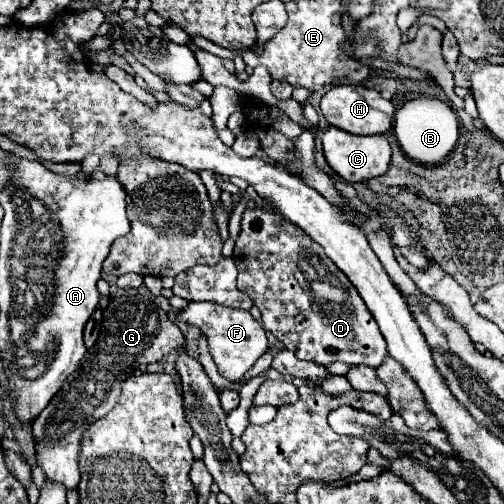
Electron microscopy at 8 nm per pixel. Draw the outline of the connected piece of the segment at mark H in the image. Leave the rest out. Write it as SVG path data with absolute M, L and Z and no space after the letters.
M334 85L330 91L324 93L320 109L330 125L354 135L386 133L392 127L394 117L394 105L388 99L384 99L378 91L366 89L362 85Z

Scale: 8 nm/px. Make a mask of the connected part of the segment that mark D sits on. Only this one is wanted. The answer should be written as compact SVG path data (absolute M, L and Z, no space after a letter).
M246 209L232 257L238 267L238 289L244 291L260 309L264 329L272 331L274 337L282 341L284 347L290 349L298 359L322 365L344 361L376 369L376 365L380 365L380 361L384 361L384 357L388 355L386 341L374 317L368 313L362 297L356 293L356 287L340 269L336 269L336 265L332 265L332 261L316 241L312 241L300 227L290 223L280 213Z

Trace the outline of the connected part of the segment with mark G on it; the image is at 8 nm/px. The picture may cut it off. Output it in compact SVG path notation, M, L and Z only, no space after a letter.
M120 297L110 301L110 305L104 309L96 345L88 349L76 373L64 381L56 397L52 397L40 417L36 417L32 423L32 433L40 441L40 445L36 445L36 459L46 477L62 483L68 489L76 489L80 481L78 455L84 431L116 405L122 393L122 383L134 375L140 365L158 363L166 353L182 347L184 343L186 341L178 325L168 319L162 307L148 301L148 297Z

